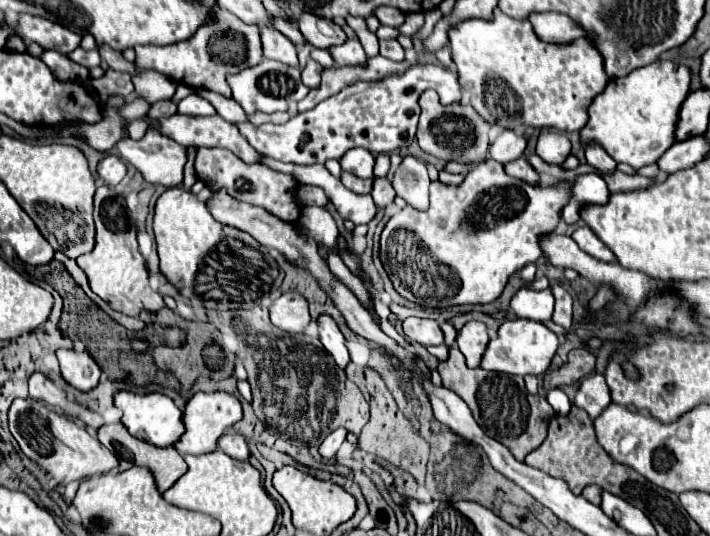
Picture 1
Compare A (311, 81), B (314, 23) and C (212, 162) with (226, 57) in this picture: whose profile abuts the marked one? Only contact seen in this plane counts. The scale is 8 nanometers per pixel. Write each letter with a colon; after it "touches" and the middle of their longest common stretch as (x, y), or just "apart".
A: apart
B: apart
C: apart

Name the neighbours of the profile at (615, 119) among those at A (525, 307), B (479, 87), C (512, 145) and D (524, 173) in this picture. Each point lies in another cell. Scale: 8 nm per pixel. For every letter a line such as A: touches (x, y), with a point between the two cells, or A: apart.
A: apart
B: touches (589, 105)
C: apart
D: apart

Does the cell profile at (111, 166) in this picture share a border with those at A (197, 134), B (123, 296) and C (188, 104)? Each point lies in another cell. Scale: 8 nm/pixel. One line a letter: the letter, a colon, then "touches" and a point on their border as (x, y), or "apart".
A: apart
B: touches (108, 184)
C: apart

